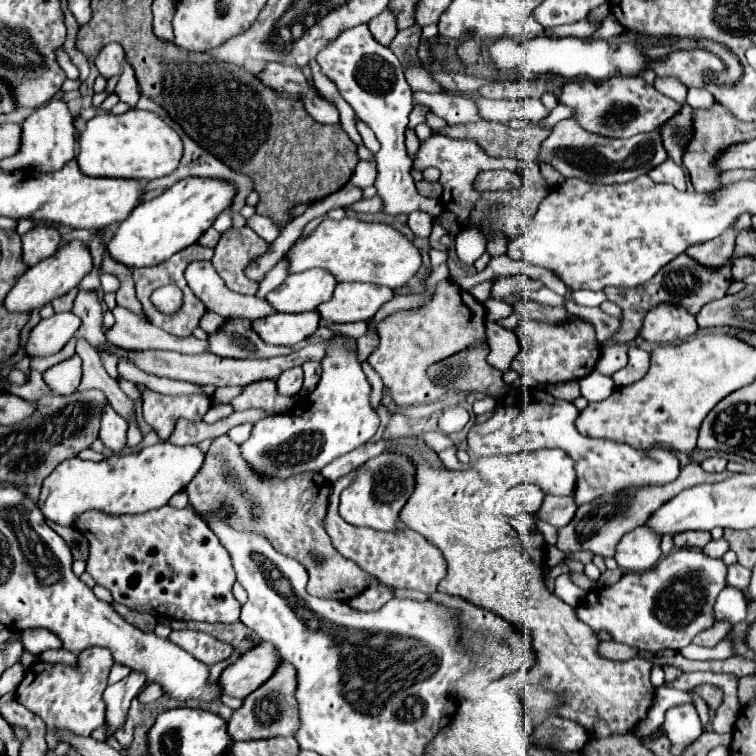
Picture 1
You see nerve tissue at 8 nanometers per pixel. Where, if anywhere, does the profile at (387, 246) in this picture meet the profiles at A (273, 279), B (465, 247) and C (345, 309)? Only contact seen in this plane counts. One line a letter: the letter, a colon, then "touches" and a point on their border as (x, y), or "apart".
A: touches (288, 265)
B: apart
C: touches (368, 282)

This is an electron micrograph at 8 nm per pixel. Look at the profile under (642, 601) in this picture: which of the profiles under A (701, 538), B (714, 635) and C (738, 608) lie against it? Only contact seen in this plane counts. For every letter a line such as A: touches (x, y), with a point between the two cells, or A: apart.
A: touches (688, 548)
B: touches (702, 631)
C: touches (713, 605)

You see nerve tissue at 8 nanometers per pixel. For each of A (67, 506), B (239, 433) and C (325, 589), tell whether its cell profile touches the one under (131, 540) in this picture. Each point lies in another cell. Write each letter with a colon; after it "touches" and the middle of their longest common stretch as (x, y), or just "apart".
A: touches (117, 515)
B: apart
C: touches (195, 510)

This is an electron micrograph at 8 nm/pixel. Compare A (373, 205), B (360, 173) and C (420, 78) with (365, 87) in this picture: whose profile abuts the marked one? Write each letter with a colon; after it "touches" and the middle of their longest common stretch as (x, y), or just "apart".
A: touches (381, 199)
B: touches (376, 171)
C: touches (408, 83)

